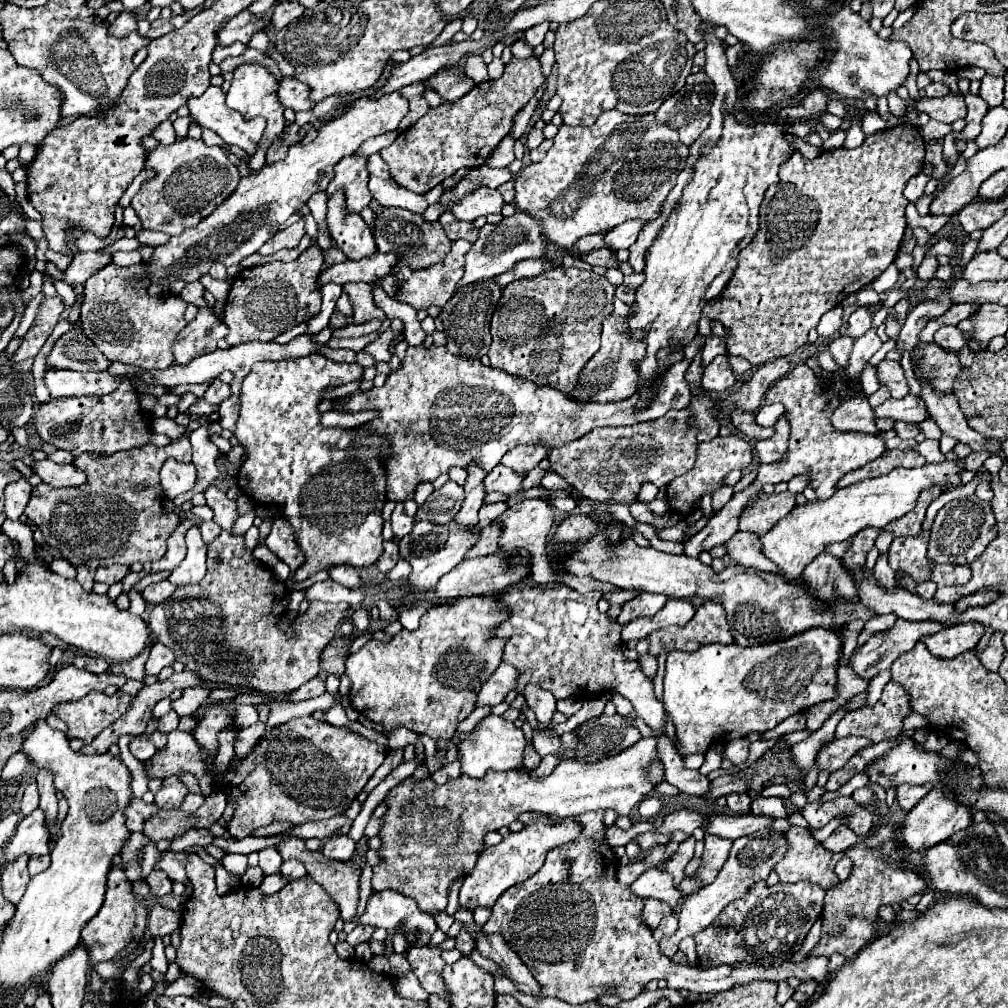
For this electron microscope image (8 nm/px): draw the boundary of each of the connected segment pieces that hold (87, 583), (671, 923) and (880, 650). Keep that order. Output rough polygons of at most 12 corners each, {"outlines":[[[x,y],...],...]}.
{"outlines":[[[78,565],[78,583],[92,591],[94,569]],[[666,915],[654,931],[656,941],[678,929],[678,917]],[[898,619],[886,633],[858,647],[848,667],[870,681],[924,635],[936,621]]]}

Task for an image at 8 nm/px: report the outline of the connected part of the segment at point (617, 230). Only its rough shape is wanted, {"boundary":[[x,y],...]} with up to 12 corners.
{"boundary":[[642,219],[622,223],[604,233],[612,251],[628,249],[642,229]]}

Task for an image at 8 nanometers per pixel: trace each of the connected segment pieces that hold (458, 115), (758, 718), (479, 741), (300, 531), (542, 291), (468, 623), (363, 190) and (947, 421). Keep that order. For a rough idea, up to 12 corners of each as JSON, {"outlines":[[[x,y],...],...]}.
{"outlines":[[[512,57],[380,151],[424,195],[482,165],[546,77]],[[840,647],[670,651],[662,703],[680,755],[832,699]],[[488,715],[458,745],[462,773],[524,765],[526,735]],[[320,353],[256,363],[236,483],[294,527],[306,581],[382,555],[376,451],[322,427]],[[512,281],[490,365],[562,393],[600,349],[616,285]],[[486,595],[346,661],[350,703],[386,731],[452,739],[502,661]],[[344,157],[326,195],[344,191],[348,213],[372,199],[366,157]],[[922,385],[928,415],[944,435],[1002,457],[996,439],[968,427],[954,395]]]}

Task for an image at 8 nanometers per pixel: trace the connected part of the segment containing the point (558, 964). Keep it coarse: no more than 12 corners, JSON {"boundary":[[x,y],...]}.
{"boundary":[[604,811],[506,889],[502,933],[544,997],[624,1001],[648,981],[720,993],[824,981],[826,957],[690,967],[618,883]]}

